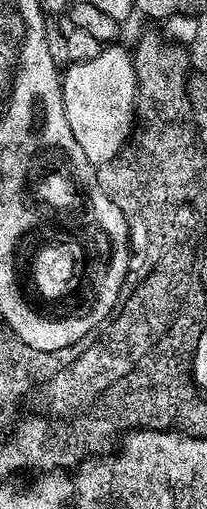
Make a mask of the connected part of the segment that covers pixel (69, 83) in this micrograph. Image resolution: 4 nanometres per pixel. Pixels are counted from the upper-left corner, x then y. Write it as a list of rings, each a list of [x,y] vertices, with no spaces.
[[[120,44],[105,45],[94,56],[94,60],[73,62],[62,74],[64,103],[66,104],[66,120],[70,120],[70,132],[74,132],[74,140],[86,152],[86,160],[97,168],[105,166],[118,152],[128,145],[136,121],[136,64],[131,53],[128,54]]]

